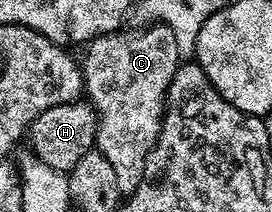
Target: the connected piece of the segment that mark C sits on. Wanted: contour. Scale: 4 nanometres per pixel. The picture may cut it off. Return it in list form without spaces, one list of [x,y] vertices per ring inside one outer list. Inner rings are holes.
[[[153,22],[141,26],[138,32],[125,31],[89,41],[83,48],[85,61],[82,59],[79,67],[84,95],[97,109],[96,151],[111,162],[115,178],[119,178],[119,190],[128,194],[136,190],[145,176],[147,154],[161,133],[173,75],[183,57],[171,26]]]

